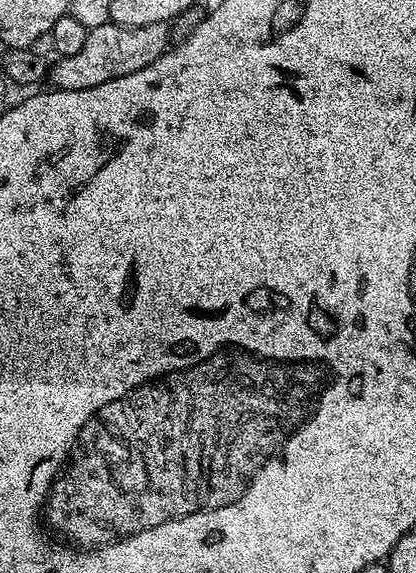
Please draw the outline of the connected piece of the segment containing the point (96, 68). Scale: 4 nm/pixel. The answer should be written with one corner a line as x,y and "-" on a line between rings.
150,22
150,26
118,26
106,23
88,30
86,46
78,50
78,54
61,56
50,68
50,81
53,89
90,90
90,86
102,86
102,82
110,82
114,78
126,78
126,74
134,74
134,70
142,70
150,66
150,62
158,62
162,54
170,47
170,28
162,22

